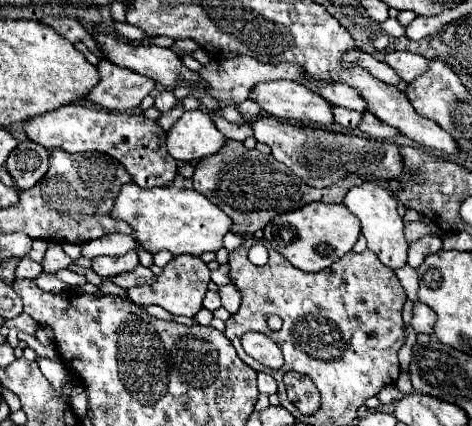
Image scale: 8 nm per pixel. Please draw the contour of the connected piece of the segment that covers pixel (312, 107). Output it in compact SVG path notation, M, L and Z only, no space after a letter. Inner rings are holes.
M267 81L257 83L249 95L263 111L273 117L301 123L317 123L321 127L333 125L333 105L315 91L295 81Z

